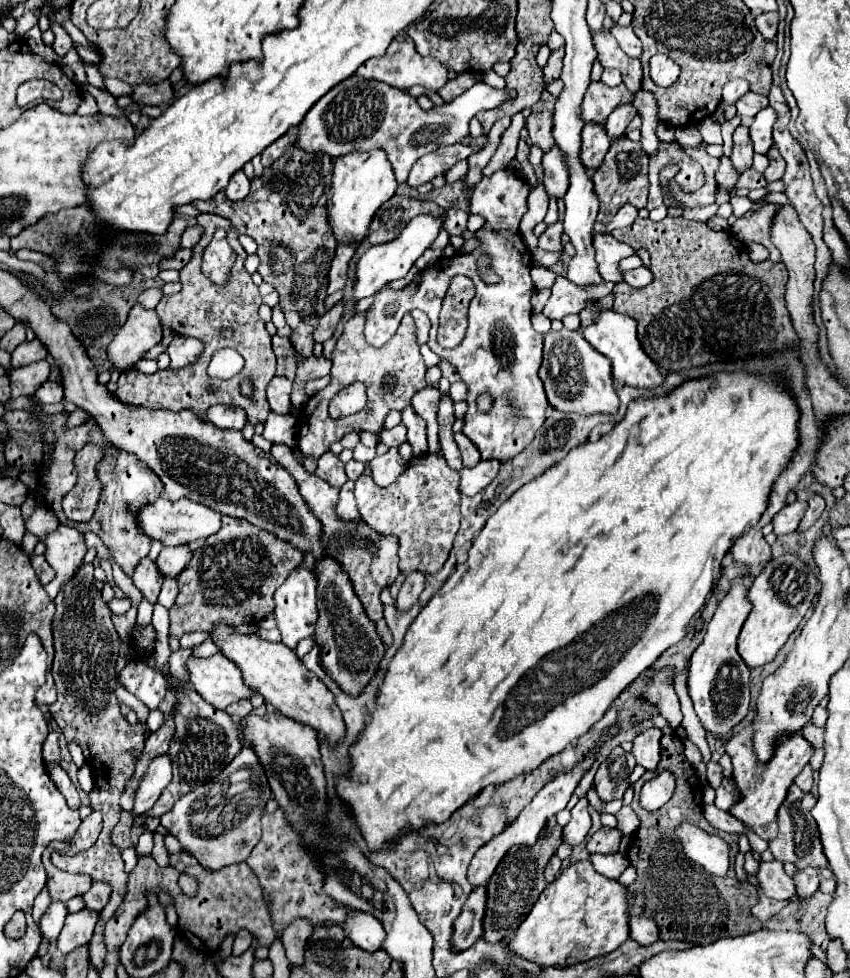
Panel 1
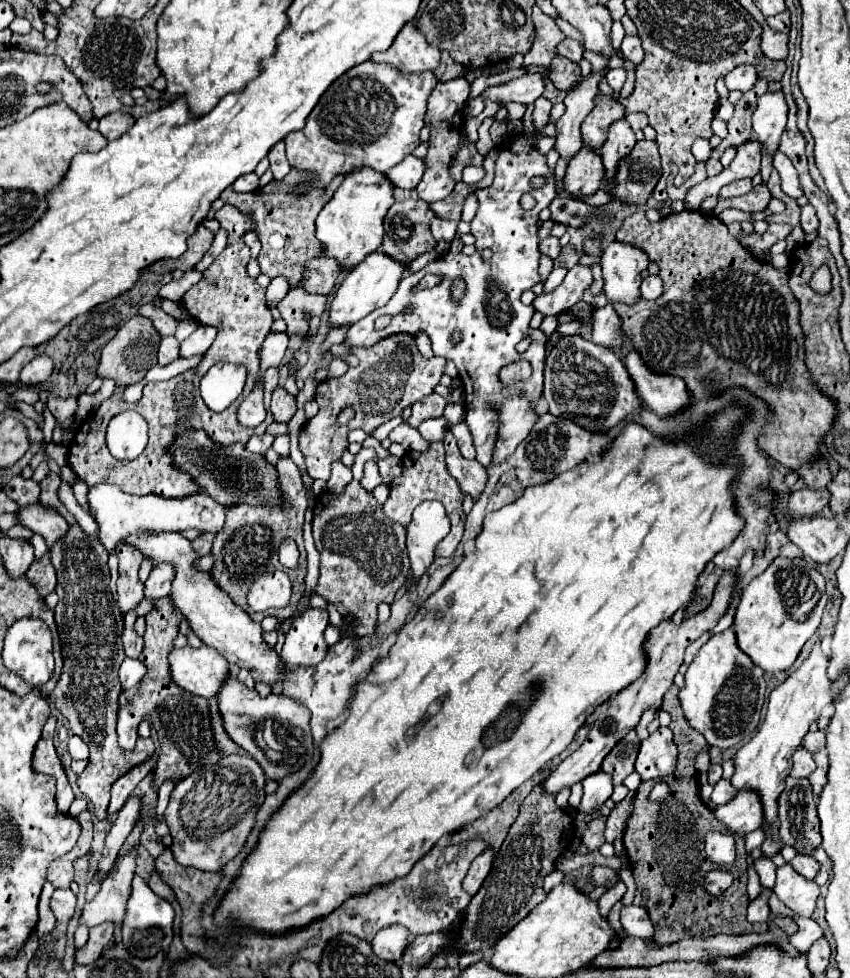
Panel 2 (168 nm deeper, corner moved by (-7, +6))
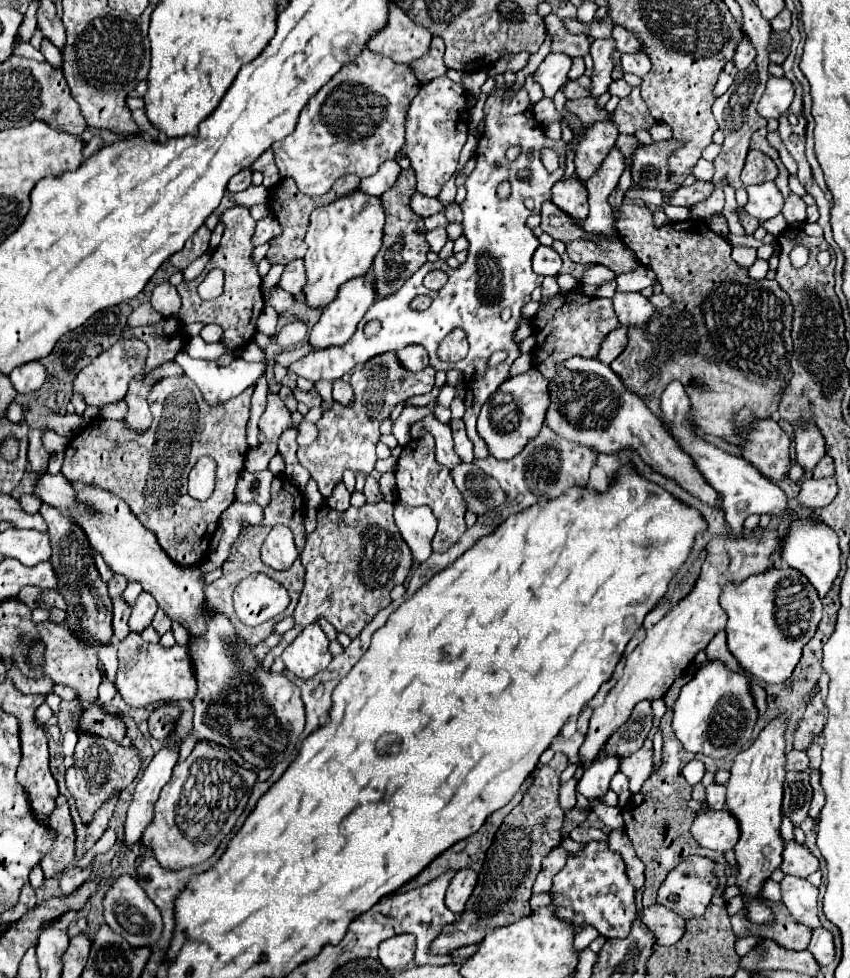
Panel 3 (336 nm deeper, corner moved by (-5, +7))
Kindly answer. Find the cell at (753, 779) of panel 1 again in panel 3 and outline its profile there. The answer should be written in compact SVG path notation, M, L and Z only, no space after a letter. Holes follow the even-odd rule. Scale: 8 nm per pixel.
M726 809L716 813L706 811L696 815L690 833L700 847L726 853L738 841L738 821L734 821L734 817L726 813Z

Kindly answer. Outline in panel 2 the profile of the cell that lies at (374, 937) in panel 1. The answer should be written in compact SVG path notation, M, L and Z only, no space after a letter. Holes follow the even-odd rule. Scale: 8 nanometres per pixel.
M386 926L372 938L372 950L382 960L398 960L408 946L408 930L404 926Z

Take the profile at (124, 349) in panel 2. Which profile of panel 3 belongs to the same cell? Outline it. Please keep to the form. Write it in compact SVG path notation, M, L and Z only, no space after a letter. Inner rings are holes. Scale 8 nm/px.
M140 341L114 343L106 353L98 355L90 365L86 365L76 375L76 379L72 383L72 393L82 395L84 403L92 405L92 407L104 407L104 405L122 401L122 397L126 395L128 381L132 381L132 377L142 371L142 349L146 349L146 345L142 345Z

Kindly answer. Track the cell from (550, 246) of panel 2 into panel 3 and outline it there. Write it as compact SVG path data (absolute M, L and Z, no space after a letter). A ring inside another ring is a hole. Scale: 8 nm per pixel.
M540 245L532 257L532 269L534 273L542 275L542 277L548 277L548 275L558 275L560 273L560 267L562 267L562 259L560 255L552 249L552 247L544 247Z

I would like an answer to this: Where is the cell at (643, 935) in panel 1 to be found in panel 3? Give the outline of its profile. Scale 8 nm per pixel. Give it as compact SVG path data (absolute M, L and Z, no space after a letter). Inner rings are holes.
M590 841L584 845L582 851L568 855L566 865L552 879L550 895L552 895L552 905L556 907L554 917L558 917L566 923L572 923L576 933L580 933L584 925L592 925L606 939L622 939L630 933L630 925L638 917L638 909L634 903L634 887L630 885L630 881L626 877L624 861L622 861L620 853L610 851L608 841Z

